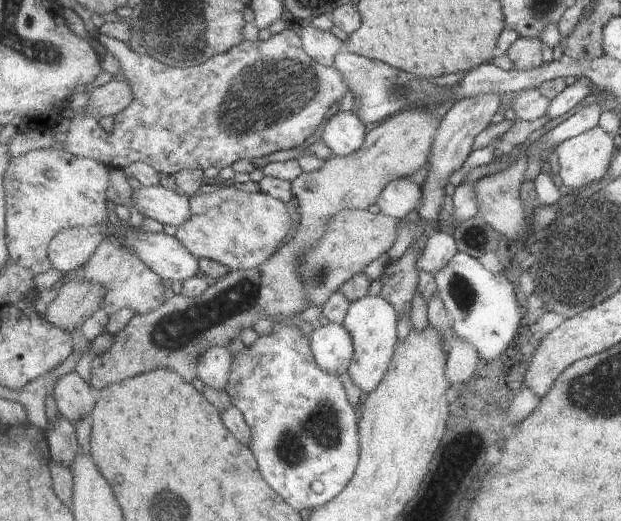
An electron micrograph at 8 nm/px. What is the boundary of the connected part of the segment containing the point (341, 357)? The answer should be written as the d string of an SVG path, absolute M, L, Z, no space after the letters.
M329 322L316 328L308 337L318 366L336 376L348 373L354 356L354 343L343 324Z

